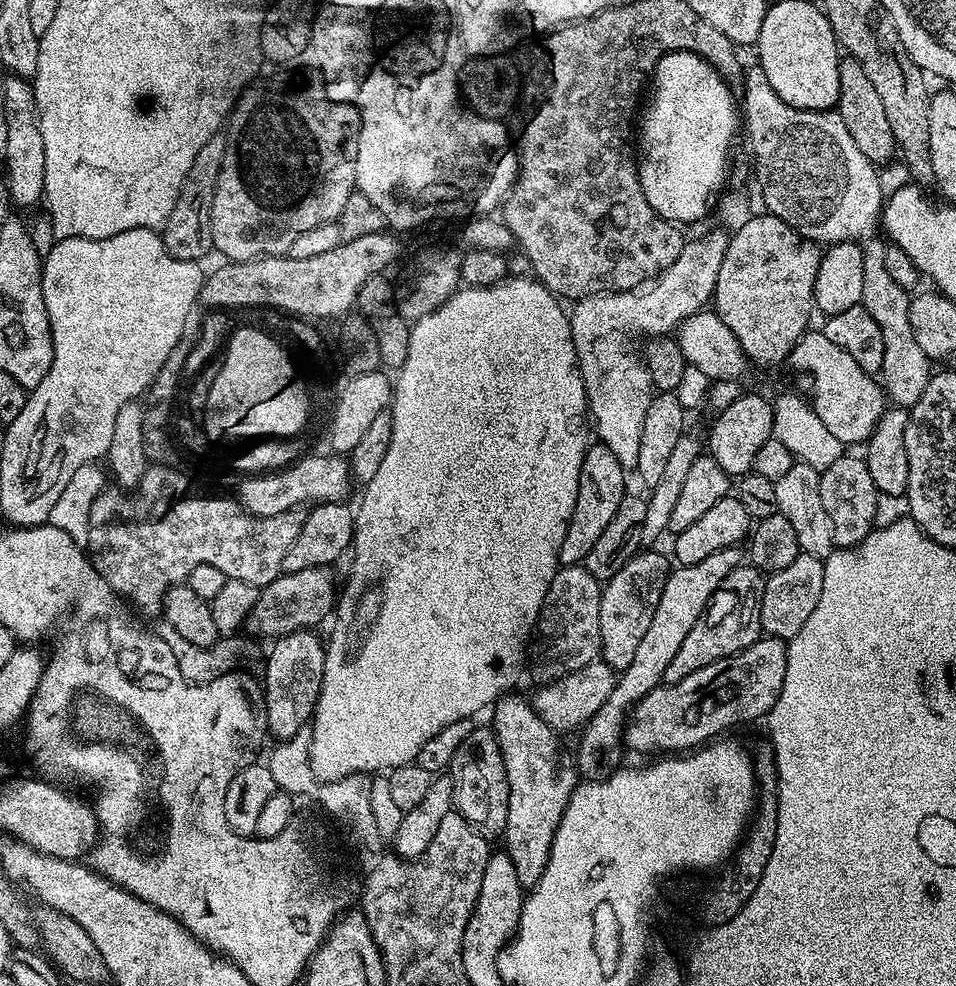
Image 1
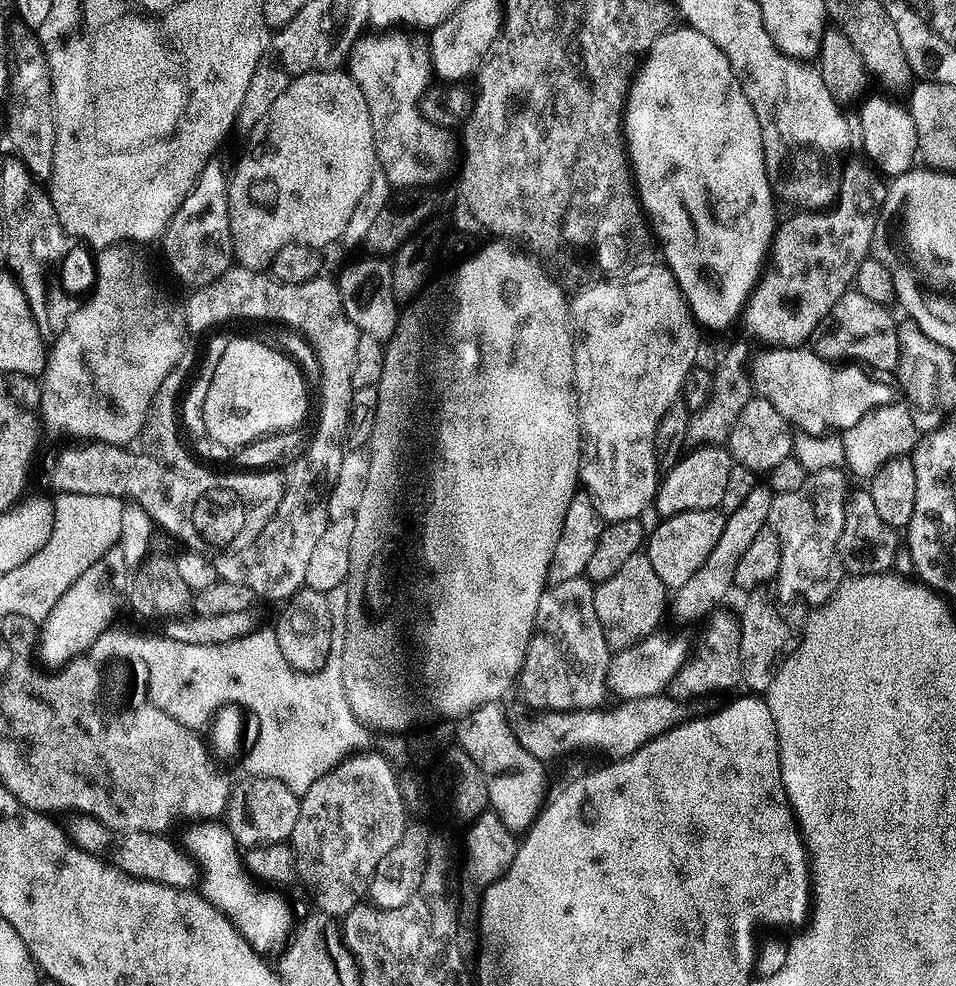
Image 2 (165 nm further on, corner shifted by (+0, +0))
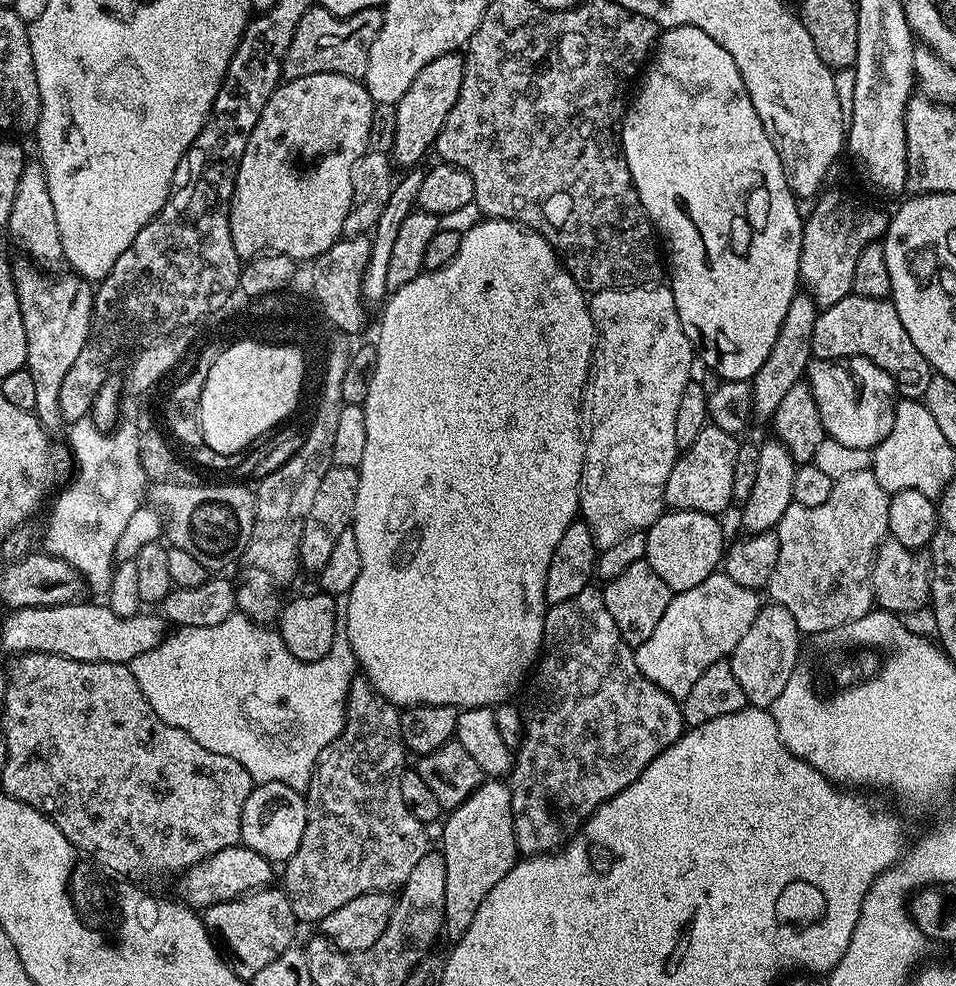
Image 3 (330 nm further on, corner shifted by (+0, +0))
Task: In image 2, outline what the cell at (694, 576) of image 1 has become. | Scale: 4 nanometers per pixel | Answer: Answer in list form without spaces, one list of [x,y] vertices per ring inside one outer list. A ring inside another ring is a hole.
[[[757,486],[742,502],[742,506],[738,506],[738,510],[727,513],[728,521],[722,530],[722,538],[718,538],[718,546],[710,550],[710,558],[706,558],[706,562],[698,566],[698,571],[681,588],[675,589],[670,600],[671,615],[673,612],[678,619],[685,620],[688,624],[694,623],[695,620],[703,621],[713,615],[714,609],[720,606],[715,604],[722,603],[727,598],[728,591],[733,591],[734,570],[738,570],[738,562],[742,559],[742,554],[746,554],[750,542],[754,542],[758,530],[762,530],[768,523],[773,495],[771,488]]]

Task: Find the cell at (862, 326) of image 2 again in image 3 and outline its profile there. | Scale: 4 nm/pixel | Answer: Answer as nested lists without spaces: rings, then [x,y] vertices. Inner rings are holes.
[[[853,294],[823,309],[814,322],[812,355],[817,360],[843,361],[850,356],[866,358],[874,362],[876,368],[890,374],[897,393],[906,400],[923,401],[926,386],[934,375],[918,346],[914,346],[914,338],[906,334],[906,326],[902,326],[902,318],[898,318],[898,310],[891,299],[862,298]]]

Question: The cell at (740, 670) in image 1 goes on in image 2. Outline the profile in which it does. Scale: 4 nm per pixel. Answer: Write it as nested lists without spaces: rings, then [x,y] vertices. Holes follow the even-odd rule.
[[[671,694],[620,700],[613,708],[570,710],[569,712],[549,712],[536,710],[529,720],[518,724],[522,746],[530,750],[539,760],[551,761],[552,752],[556,756],[572,756],[575,752],[601,752],[609,761],[624,760],[633,756],[646,742],[666,734],[672,728],[689,719],[690,712],[684,709],[683,699]]]

